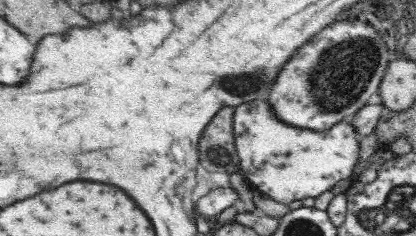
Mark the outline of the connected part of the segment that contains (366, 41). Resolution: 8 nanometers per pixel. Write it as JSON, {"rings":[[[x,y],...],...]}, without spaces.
{"rings":[[[360,20],[336,22],[284,66],[268,100],[286,124],[317,131],[332,129],[378,98],[389,64],[395,59],[374,26]]]}

